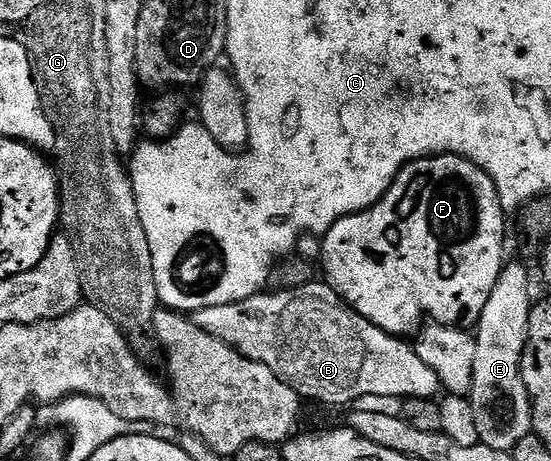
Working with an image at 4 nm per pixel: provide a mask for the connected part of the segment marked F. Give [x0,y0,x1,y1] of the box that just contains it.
[322,155,506,337]

